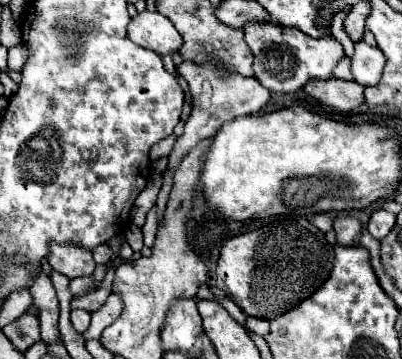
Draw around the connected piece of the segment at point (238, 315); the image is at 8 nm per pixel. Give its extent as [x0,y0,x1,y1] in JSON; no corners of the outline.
[218,298,247,327]

